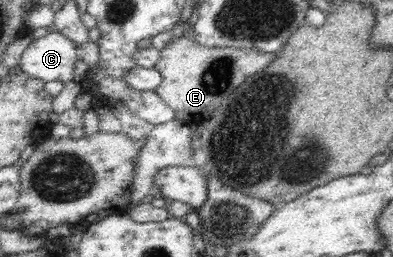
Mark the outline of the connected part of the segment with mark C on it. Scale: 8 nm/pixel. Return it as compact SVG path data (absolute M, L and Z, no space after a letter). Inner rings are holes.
M49 32L29 43L20 57L19 67L25 74L44 82L61 81L66 84L73 80L77 60L77 44L59 32Z

